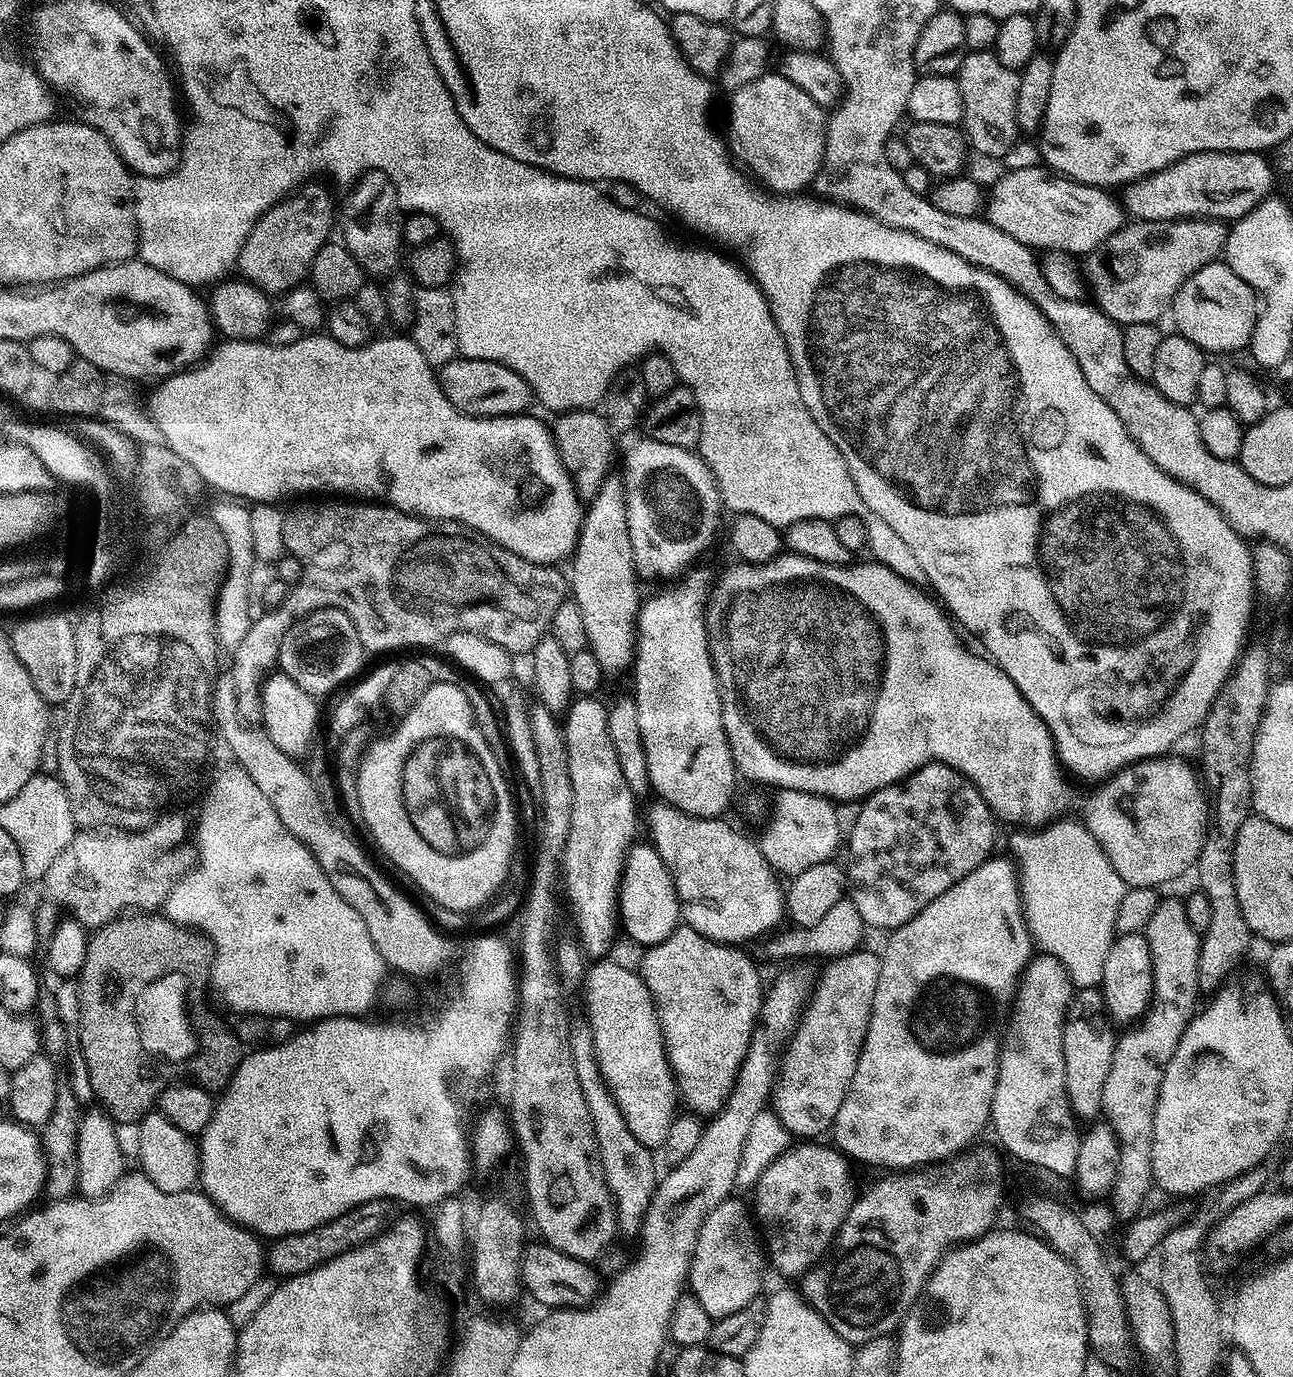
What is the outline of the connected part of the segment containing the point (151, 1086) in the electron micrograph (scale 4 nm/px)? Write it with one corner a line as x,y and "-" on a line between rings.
124,914
108,924
99,925
89,935
86,962
78,977
78,983
80,983
80,1048
84,1051
84,1068
88,1071
88,1084
92,1087
93,1094
100,1099
99,1107
107,1112
116,1124
134,1124
143,1120
146,1113
153,1111
154,1105
160,1099
160,1093
168,1085
183,1081
185,1078
207,1088
213,1094
223,1092
234,1070
244,1059
246,1048
240,1045
239,1038
224,1025
223,1018
218,1013
212,1012
207,998
204,997
207,992
210,992
214,957
216,957
216,952
212,949
212,942
207,936
199,931
186,928
183,924
176,924
163,914

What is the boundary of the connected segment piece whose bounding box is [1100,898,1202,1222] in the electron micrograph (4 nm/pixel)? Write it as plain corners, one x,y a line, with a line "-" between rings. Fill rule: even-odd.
1161,899
1142,934
1150,946
1154,999
1139,1023
1128,1030
1133,1032
1117,1039
1114,1058
1110,1058
1110,1074
1106,1074
1106,1082
1102,1085
1100,1107
1103,1119
1120,1144
1118,1175
1114,1178
1110,1203
1113,1214
1123,1222
1131,1222
1145,1211
1144,1199
1148,1191
1153,1191
1150,1150
1164,1067
1170,1058
1174,1058
1174,1050
1178,1050
1178,1042
1182,1034
1186,1034
1186,1026
1195,1018
1202,999
1198,986
1201,933
1190,926
1183,899

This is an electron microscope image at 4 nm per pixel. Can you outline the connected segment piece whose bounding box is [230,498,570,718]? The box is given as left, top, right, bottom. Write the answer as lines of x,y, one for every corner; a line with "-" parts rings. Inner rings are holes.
324,498
321,504
300,504
291,513
285,515
284,525
282,526
282,538
287,555
296,558
304,567
304,573
301,580
294,586
289,587
288,596
276,608
265,611
265,616
256,616
252,621
250,630
246,632
246,638
242,638
242,642
235,645
232,656
230,669
235,673
237,691
238,708
246,717
256,718
264,711
264,701
262,693
264,683
273,675
274,669
280,663
280,651
282,650
282,642
286,638
286,634
294,625
305,620
311,612
317,612
323,608
337,608
345,612
350,618
350,622
354,622
354,630
358,630
358,638
362,642
365,653
372,652
396,652
399,648
428,648
431,644
436,646
443,645
444,639
455,632
469,632
470,634
478,634
482,638
486,638
490,642
494,642
498,646
502,646
513,654
531,653
536,647
538,641
543,640
546,633
552,627
552,619
558,610
558,606
562,606
564,600
569,599
570,584
559,571
559,567
550,564
535,564
526,558
522,558
518,554
514,554
510,550
506,550
502,546
498,546
494,541
488,540
480,532
475,532
472,528
467,528
465,524
459,524
453,520
425,520
423,516
411,516
409,512
400,512
396,508
389,506
384,502
344,502
348,504
339,504
339,499

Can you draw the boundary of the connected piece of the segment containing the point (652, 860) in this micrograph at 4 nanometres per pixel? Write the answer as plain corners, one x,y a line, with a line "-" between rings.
637,843
628,851
628,860
624,864
624,877
620,879
620,899
618,901
618,920
624,928
643,946
651,946
665,940
681,923
680,902
676,896
675,882
671,870
664,864
651,843

